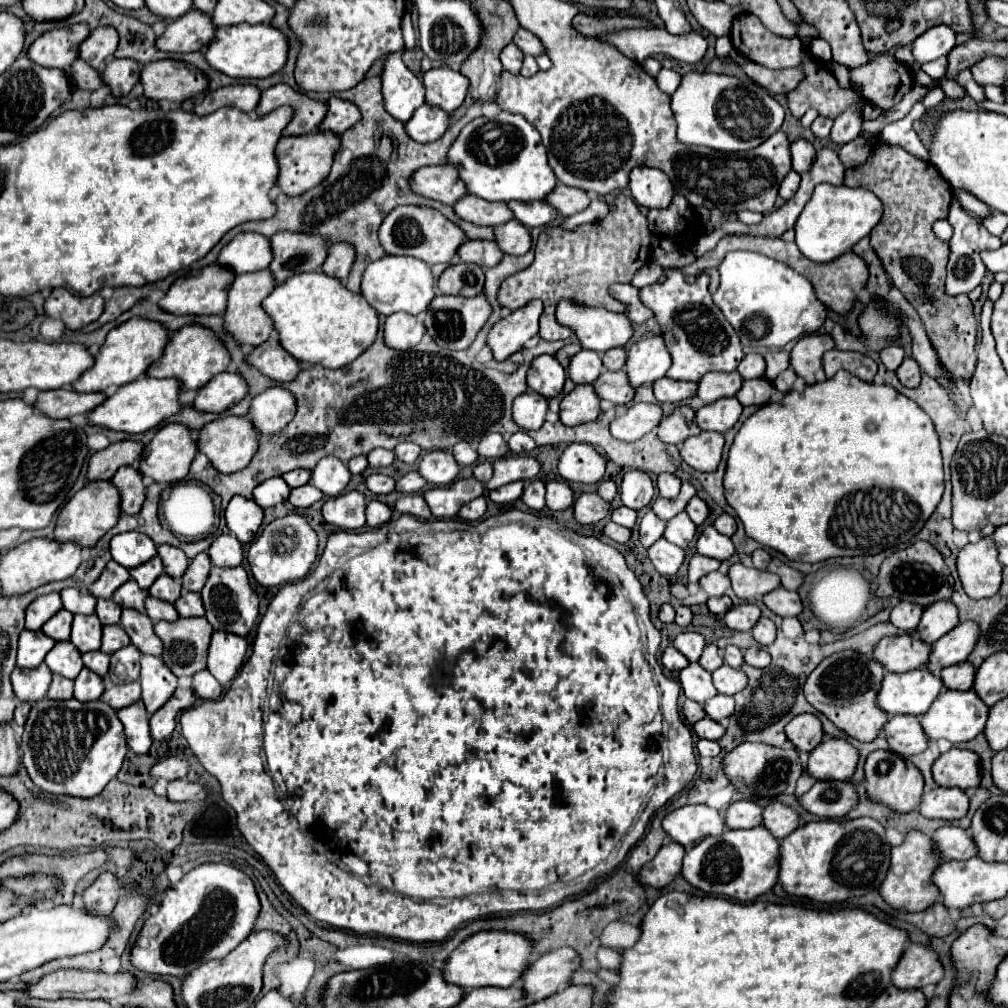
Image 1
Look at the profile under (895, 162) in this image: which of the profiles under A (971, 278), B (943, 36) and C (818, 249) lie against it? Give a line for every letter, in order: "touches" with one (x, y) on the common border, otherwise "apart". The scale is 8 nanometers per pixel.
A: touches (946, 274)
B: apart
C: touches (876, 196)

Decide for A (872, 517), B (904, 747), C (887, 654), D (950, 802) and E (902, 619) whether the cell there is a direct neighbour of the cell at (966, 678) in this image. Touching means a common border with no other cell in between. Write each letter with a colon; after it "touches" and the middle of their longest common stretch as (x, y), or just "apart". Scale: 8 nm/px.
A: apart
B: apart
C: apart
D: apart
E: apart

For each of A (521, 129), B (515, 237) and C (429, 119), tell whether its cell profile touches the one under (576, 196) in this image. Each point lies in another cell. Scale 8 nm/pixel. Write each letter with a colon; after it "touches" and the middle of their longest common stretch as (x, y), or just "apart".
A: touches (552, 191)
B: apart
C: apart

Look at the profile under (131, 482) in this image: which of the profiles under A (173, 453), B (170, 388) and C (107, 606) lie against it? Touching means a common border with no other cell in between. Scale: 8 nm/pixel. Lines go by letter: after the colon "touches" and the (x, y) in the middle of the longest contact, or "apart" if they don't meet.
A: touches (140, 471)
B: apart
C: apart

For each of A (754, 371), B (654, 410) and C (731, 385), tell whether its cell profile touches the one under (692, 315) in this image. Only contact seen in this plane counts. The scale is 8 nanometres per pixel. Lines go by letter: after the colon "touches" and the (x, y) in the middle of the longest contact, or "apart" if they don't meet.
A: touches (740, 361)
B: apart
C: touches (717, 372)

